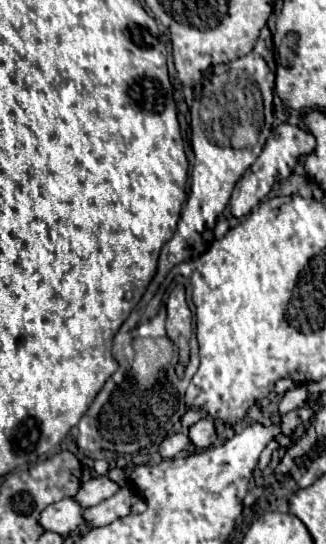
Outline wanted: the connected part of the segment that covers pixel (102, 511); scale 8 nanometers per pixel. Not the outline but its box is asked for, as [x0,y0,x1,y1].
[83,486,141,526]

